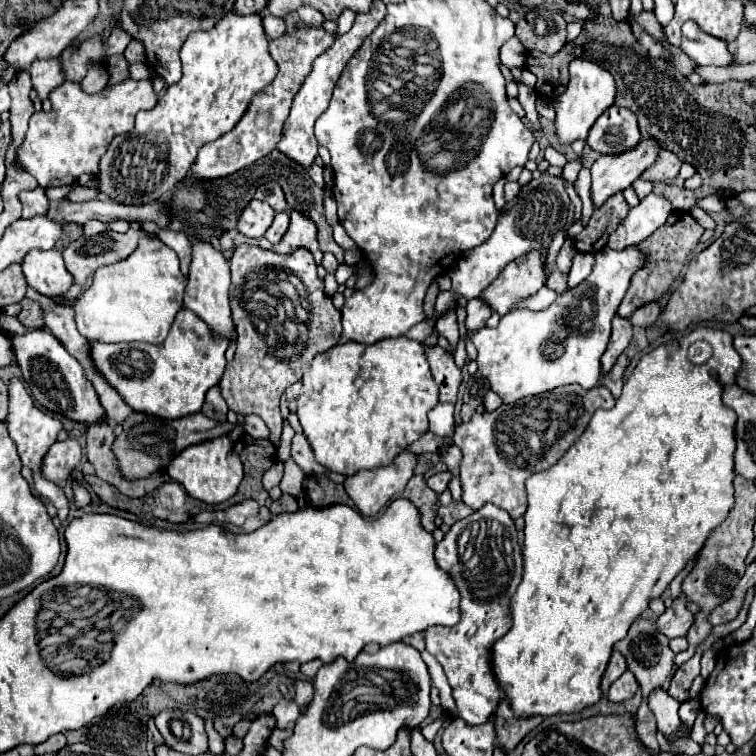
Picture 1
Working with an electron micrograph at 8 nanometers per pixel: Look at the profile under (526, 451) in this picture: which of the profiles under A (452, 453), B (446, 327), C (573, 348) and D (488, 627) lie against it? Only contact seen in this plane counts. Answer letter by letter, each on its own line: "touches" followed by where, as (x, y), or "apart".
A: touches (461, 455)
B: apart
C: touches (551, 390)
D: touches (497, 507)

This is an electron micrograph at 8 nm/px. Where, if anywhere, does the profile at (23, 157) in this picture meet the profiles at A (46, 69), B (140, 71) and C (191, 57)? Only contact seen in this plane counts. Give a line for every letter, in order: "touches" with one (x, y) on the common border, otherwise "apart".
A: touches (55, 87)
B: touches (139, 79)
C: touches (124, 133)

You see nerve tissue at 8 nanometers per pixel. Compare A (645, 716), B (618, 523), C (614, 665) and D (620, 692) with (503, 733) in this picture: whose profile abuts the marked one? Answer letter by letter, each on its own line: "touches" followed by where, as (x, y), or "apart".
A: apart
B: touches (520, 717)
C: apart
D: apart

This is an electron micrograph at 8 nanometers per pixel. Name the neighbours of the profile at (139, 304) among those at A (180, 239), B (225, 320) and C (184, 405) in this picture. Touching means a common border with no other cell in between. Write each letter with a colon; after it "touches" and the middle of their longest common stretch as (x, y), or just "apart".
A: touches (175, 253)
B: touches (184, 292)
C: touches (142, 341)

